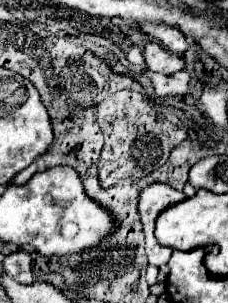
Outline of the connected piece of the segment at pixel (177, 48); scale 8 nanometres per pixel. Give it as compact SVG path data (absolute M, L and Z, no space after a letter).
M141 23L141 29L145 33L149 33L151 37L155 37L157 41L161 41L171 53L175 55L185 55L185 51L189 49L187 39L183 37L183 33L177 27L165 27L165 25L153 25L153 23Z

